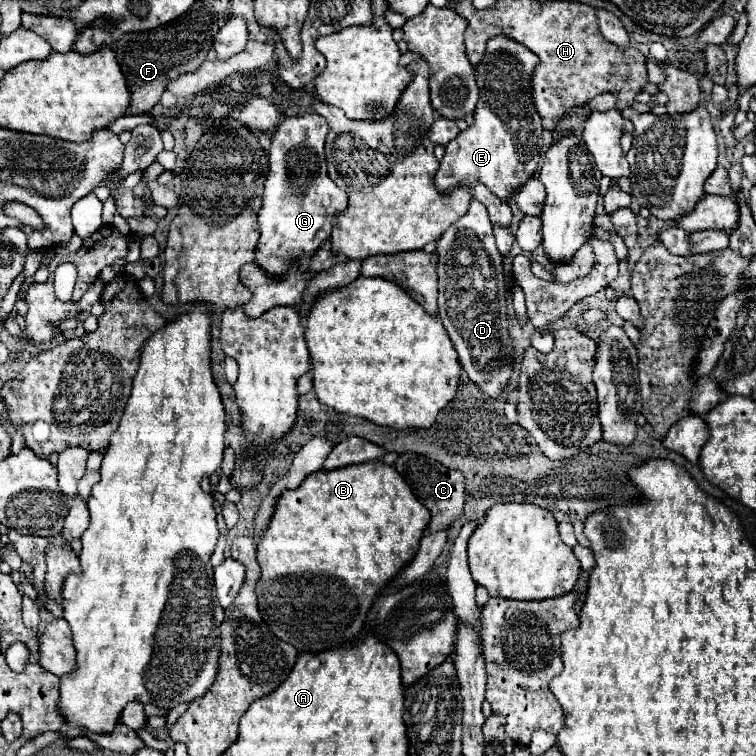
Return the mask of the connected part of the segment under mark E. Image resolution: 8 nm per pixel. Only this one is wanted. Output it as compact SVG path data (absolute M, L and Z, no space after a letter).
M504 34L488 40L484 58L476 64L480 98L474 110L474 122L446 144L446 154L434 176L440 192L448 192L456 184L472 186L480 180L498 198L508 200L514 188L536 174L544 130L532 98L532 74L538 62L534 52Z

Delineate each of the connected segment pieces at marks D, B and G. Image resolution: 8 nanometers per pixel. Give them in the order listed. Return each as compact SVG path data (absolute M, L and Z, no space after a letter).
M472 198L472 204L468 212L452 224L440 238L436 254L440 256L440 266L438 266L438 304L440 304L440 320L460 356L460 362L468 374L468 378L478 384L488 398L498 398L502 388L510 382L512 374L512 340L508 336L508 290L504 282L504 268L502 268L502 254L498 252L494 244L494 234L492 234L492 222L486 212L486 206Z
M380 460L344 466L338 470L318 470L312 476L306 476L298 488L282 492L276 506L274 506L274 514L272 514L268 526L262 530L262 536L256 540L258 542L256 544L258 546L256 558L258 558L258 564L262 568L260 580L256 584L258 608L260 608L262 618L266 620L270 630L274 632L274 636L292 644L298 652L318 652L318 650L334 648L334 646L340 646L344 642L354 640L366 622L366 614L368 614L368 610L378 594L378 588L382 588L382 584L386 584L386 580L390 580L390 576L394 576L394 572L398 572L398 568L402 568L402 564L406 564L406 560L410 560L410 556L414 556L414 552L418 550L418 540L422 538L422 532L424 532L428 520L430 520L430 512L418 502L418 498L412 494L410 486L396 472L396 468L388 466Z
M304 114L284 118L272 136L270 172L258 212L260 240L256 246L256 264L268 274L282 276L292 258L318 250L330 238L334 214L346 210L348 196L334 184L326 170L326 134L328 124L322 116Z

